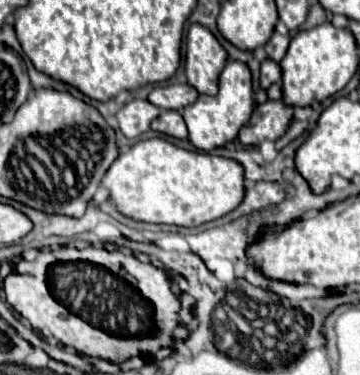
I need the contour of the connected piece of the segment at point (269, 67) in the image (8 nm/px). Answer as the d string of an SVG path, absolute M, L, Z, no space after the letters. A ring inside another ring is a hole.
M263 60L261 62L261 78L259 78L259 84L263 90L267 90L271 84L279 82L281 80L281 70L279 66L273 62L273 60Z

